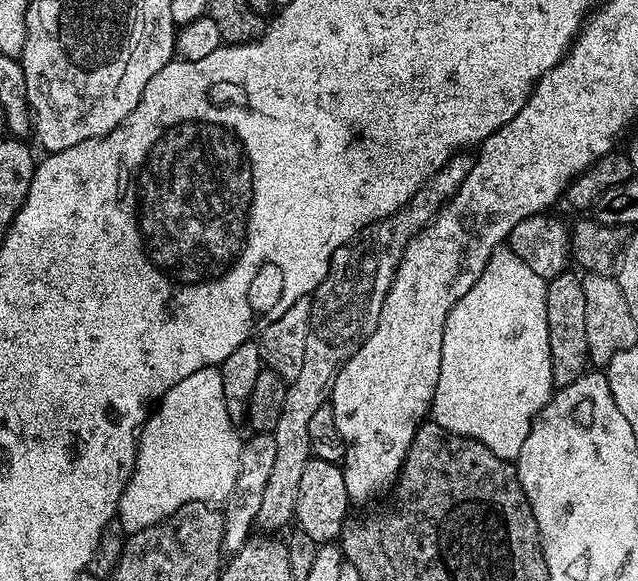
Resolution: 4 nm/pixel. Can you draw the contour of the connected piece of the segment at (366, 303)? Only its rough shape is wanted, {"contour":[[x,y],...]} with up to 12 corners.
{"contour":[[454,155],[333,254],[311,296],[256,526],[294,522],[311,413],[375,333],[407,245],[455,197]]}

